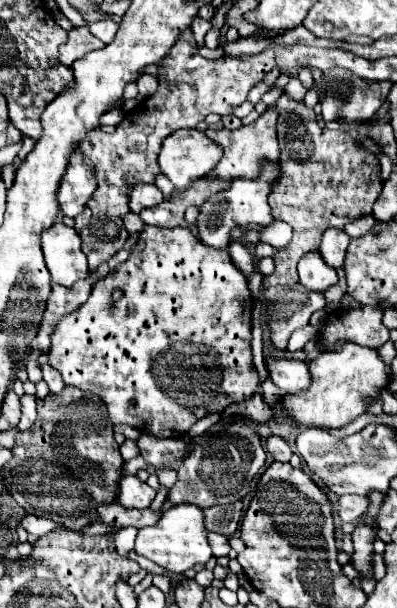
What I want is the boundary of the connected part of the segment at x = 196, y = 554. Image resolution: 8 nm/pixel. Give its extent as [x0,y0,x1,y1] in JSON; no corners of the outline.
[134,504,212,574]

